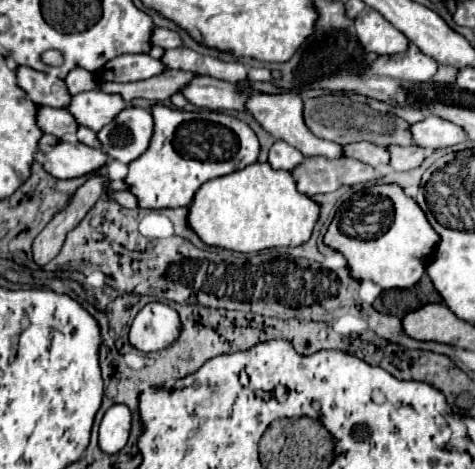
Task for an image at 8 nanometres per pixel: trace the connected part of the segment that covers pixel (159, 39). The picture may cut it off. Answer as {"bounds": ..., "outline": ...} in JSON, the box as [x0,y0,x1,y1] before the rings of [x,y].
{"bounds":[151,28,181,48],"outline":[[[153,28],[151,32],[151,44],[153,46],[161,46],[161,48],[177,48],[181,46],[181,38],[171,32],[171,30],[165,30],[165,28]]]}

